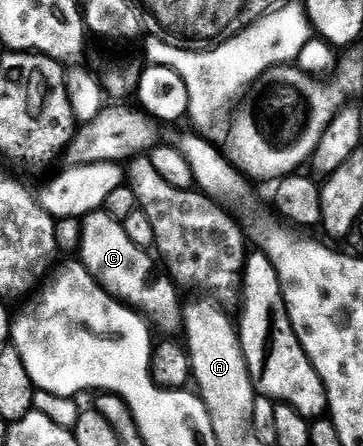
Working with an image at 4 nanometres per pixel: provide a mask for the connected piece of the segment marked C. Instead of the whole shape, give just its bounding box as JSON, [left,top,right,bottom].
[80,212,183,333]

